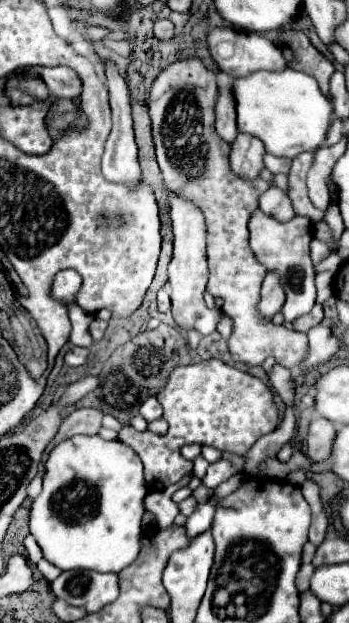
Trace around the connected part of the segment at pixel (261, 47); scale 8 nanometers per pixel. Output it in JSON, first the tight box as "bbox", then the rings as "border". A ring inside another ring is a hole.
{"bbox":[207,28,287,78],"border":[[[211,28],[207,32],[207,44],[217,66],[231,78],[239,78],[255,70],[283,70],[287,66],[283,62],[281,50],[269,38],[255,32],[239,32],[233,28]]]}

